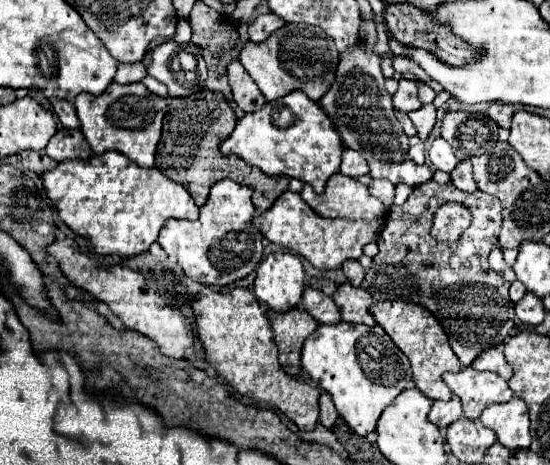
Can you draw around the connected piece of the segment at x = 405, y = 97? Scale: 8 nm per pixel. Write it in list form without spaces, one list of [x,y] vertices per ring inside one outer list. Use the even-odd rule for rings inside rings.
[[[408,79],[400,81],[400,87],[398,87],[396,95],[392,97],[392,101],[394,101],[394,107],[404,113],[410,113],[410,111],[416,111],[422,107],[422,103],[418,99],[418,87],[416,87],[416,83],[412,83]]]

